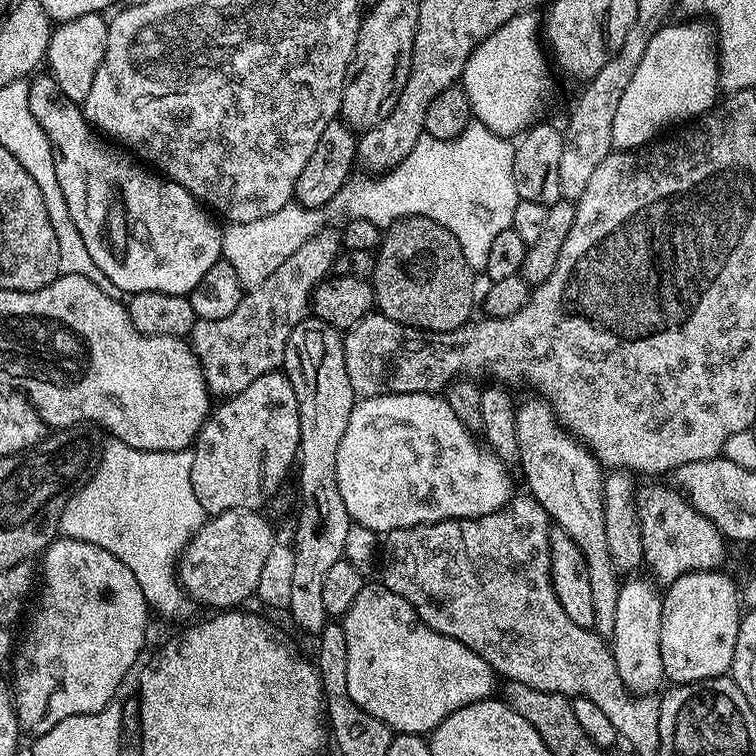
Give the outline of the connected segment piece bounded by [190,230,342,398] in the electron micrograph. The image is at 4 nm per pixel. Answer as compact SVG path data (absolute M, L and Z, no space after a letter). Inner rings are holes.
M339 231L318 232L304 242L294 254L290 254L290 258L286 258L286 262L282 262L282 266L278 266L278 270L274 270L270 278L266 278L258 286L247 289L242 302L238 302L238 307L228 317L196 321L190 343L200 363L200 369L204 371L204 381L208 384L209 393L213 397L236 396L242 390L246 390L246 386L250 386L254 378L262 378L262 374L275 372L283 365L290 330L294 330L294 326L298 326L298 322L302 322L309 315L312 292L317 284L332 272L332 263L342 251L341 240Z

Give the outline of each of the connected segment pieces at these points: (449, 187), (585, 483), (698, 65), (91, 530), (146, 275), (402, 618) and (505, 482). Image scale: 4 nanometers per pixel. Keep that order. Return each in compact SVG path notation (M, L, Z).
M479 122L468 124L466 130L462 130L462 134L453 140L439 140L427 134L420 136L418 142L414 142L414 150L406 154L401 164L372 178L376 180L356 179L349 179L338 197L338 204L349 212L349 217L374 222L382 230L404 216L430 218L446 226L446 230L454 234L458 246L462 246L462 258L466 258L476 274L483 273L495 236L512 226L514 206L518 199L514 190L513 141L494 134L485 124Z
M543 398L528 400L516 408L518 465L524 471L527 491L546 510L549 521L566 533L582 554L590 582L590 602L594 602L595 631L611 637L614 614L618 614L621 573L610 558L606 546L604 517L605 469L585 444L580 443L556 418L552 405Z
M669 22L650 38L630 86L626 86L618 101L612 127L613 149L631 150L649 144L661 135L662 128L691 122L716 107L722 92L720 57L717 37L709 28L704 24Z
M112 438L107 441L104 453L99 453L98 467L81 483L76 492L66 502L60 519L60 532L69 540L90 542L110 550L114 558L130 566L130 574L142 586L149 609L161 608L172 612L180 604L182 589L178 583L178 557L189 542L190 534L197 532L204 525L206 514L194 498L194 486L190 486L190 466L192 453L182 452L147 452L134 450L126 442Z
M37 75L31 81L31 110L52 143L54 174L58 174L58 186L62 186L66 210L70 218L74 218L74 226L78 226L78 234L82 234L90 258L94 258L98 270L102 270L102 274L106 274L106 278L125 294L161 292L187 296L198 282L202 282L206 270L222 258L224 233L221 225L216 225L209 209L178 186L178 182L161 178L137 162L133 153L105 139L84 117L81 105L66 99L51 75L43 75Z
M383 582L365 583L364 588L358 590L358 598L354 598L354 606L350 606L348 613L342 617L342 623L346 634L346 690L348 696L355 704L362 706L362 710L366 710L366 714L374 714L374 718L378 718L378 722L382 722L392 729L393 733L431 733L432 729L439 726L446 717L454 714L454 710L462 710L462 706L473 704L479 700L487 700L493 695L492 687L498 683L498 677L489 664L482 658L478 658L478 654L474 654L474 650L462 646L462 642L454 642L454 638L446 638L446 634L438 634L438 630L426 626L426 622L422 622L422 618L418 618L414 606L410 606L410 602L406 602L406 598L394 594L394 590L387 588Z
M394 392L386 396L357 399L354 410L350 414L350 422L346 426L346 434L342 434L342 446L338 446L338 458L336 459L338 494L342 494L342 502L346 502L348 515L357 525L369 528L377 534L386 534L390 530L409 528L419 524L433 524L443 520L469 520L470 518L482 518L486 514L494 514L503 504L512 499L514 495L512 480L508 477L507 470L504 469L507 468L505 461L485 447L479 439L476 441L472 436L475 436L473 429L462 426L462 422L458 422L458 414L454 414L454 410L450 410L447 399L440 394Z

